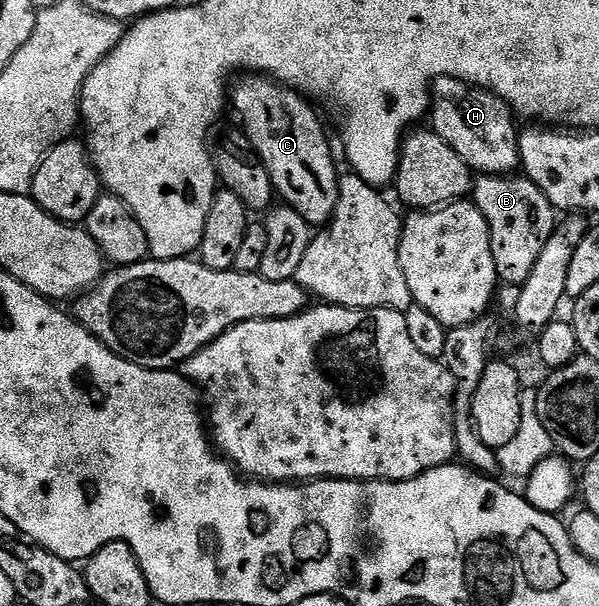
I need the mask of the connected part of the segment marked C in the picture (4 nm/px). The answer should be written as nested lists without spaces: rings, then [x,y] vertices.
[[[246,74],[238,79],[243,80],[238,80],[235,84],[233,81],[232,108],[234,104],[239,118],[242,119],[241,131],[249,140],[250,147],[256,153],[262,167],[266,169],[275,193],[281,198],[283,196],[286,199],[283,201],[294,208],[296,214],[300,214],[300,218],[304,218],[307,224],[311,226],[328,224],[337,206],[340,171],[338,172],[333,158],[330,157],[330,140],[326,137],[326,132],[322,129],[313,106],[310,105],[313,103],[305,95],[261,74]]]

